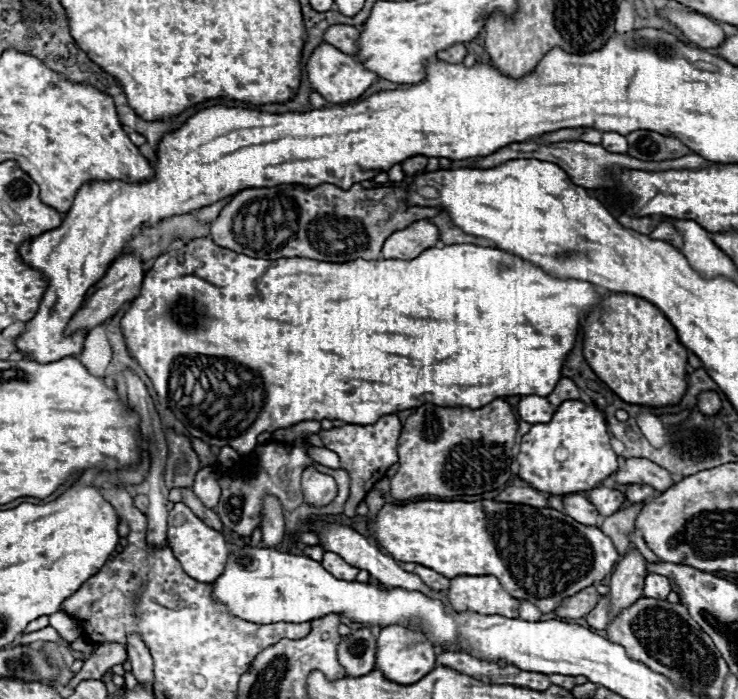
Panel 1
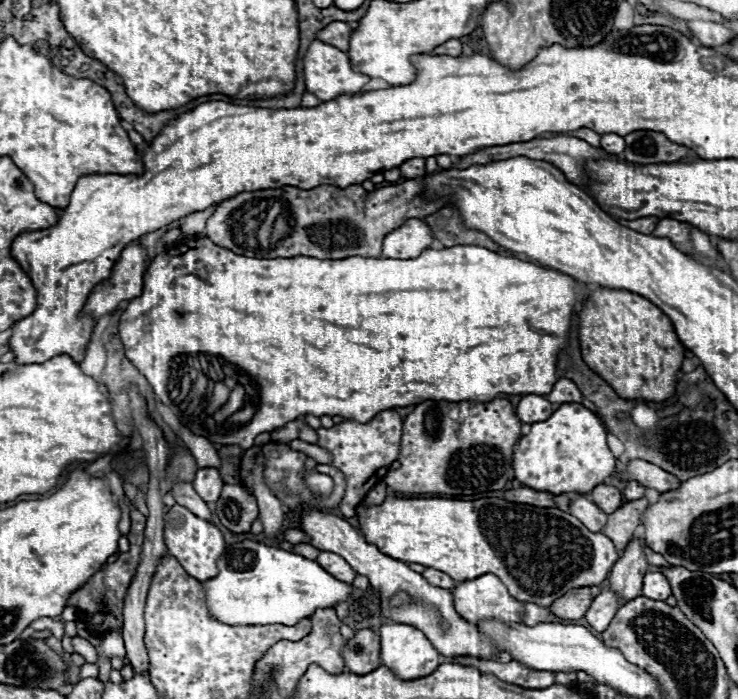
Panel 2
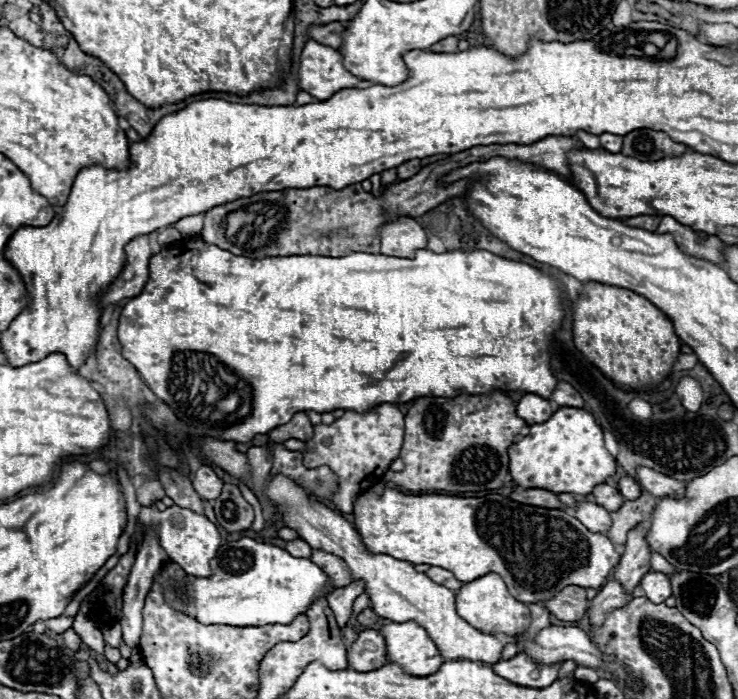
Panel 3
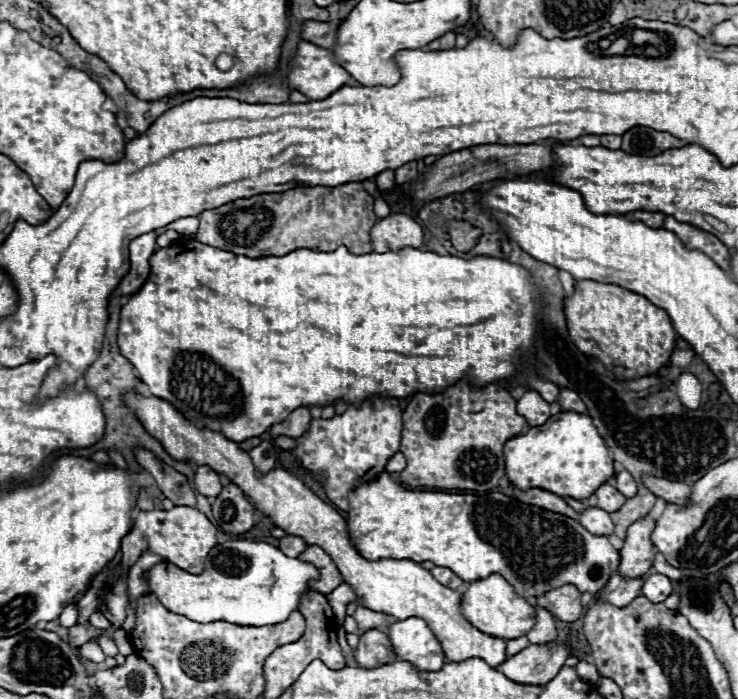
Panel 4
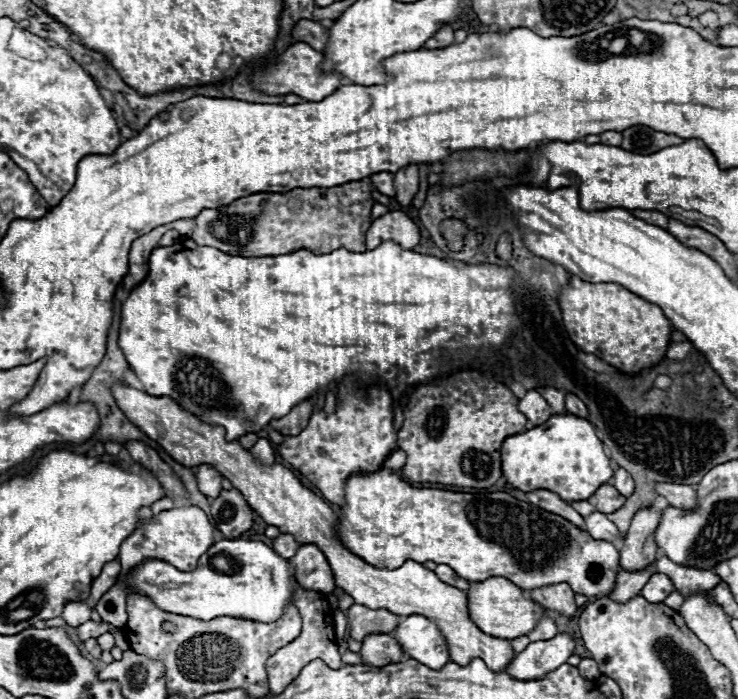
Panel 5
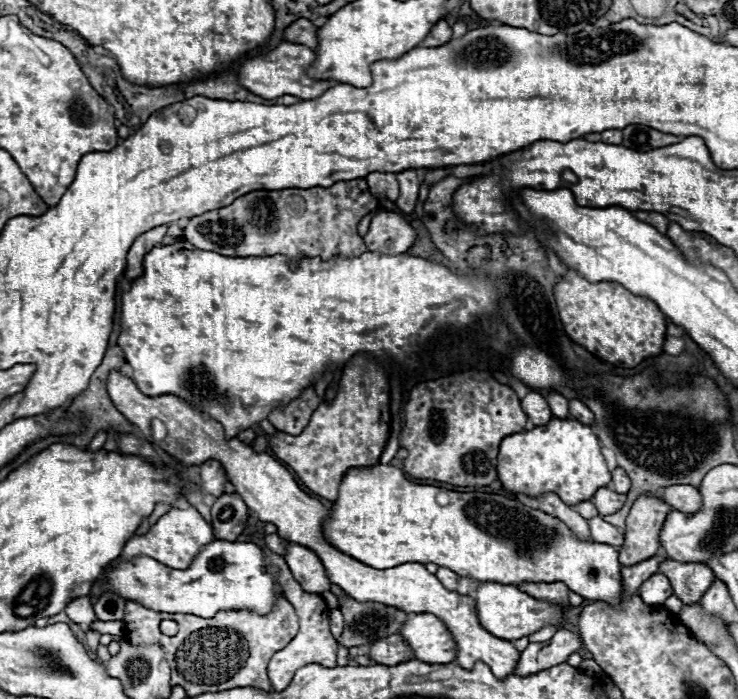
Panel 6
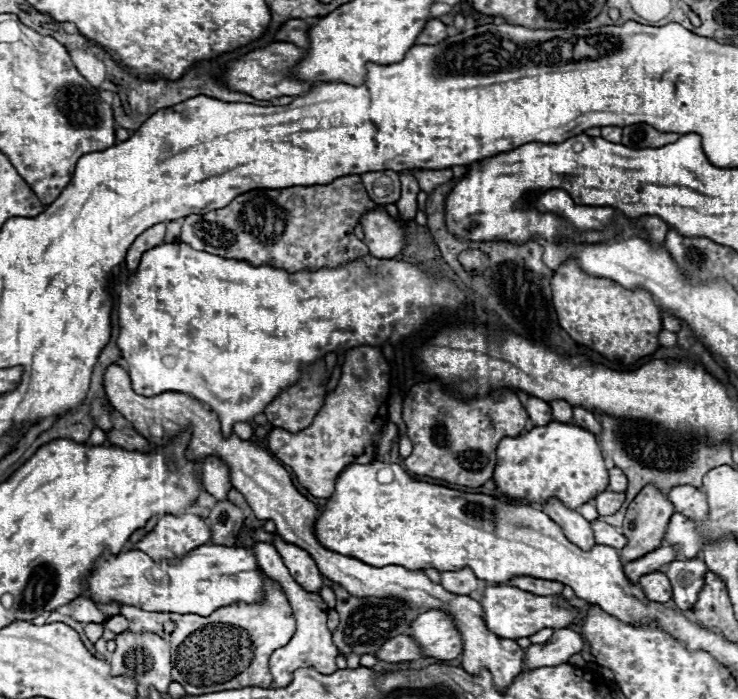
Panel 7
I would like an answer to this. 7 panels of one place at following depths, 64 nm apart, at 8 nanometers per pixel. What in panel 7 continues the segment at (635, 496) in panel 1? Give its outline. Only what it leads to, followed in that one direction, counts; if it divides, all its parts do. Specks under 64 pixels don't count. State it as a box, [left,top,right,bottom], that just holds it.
[608,468,626,492]

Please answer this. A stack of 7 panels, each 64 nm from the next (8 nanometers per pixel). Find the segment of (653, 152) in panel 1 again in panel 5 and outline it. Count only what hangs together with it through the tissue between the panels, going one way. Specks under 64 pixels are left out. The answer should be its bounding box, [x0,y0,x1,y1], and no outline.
[622,126,684,154]

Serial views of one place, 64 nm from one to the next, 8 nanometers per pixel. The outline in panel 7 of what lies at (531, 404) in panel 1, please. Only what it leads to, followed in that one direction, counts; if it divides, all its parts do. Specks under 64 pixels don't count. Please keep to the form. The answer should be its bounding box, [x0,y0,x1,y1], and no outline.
[526,396,554,426]

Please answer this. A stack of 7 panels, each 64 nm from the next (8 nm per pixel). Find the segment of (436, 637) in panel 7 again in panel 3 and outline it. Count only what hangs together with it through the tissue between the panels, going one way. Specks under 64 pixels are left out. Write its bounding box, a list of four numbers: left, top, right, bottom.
[382,620,444,676]

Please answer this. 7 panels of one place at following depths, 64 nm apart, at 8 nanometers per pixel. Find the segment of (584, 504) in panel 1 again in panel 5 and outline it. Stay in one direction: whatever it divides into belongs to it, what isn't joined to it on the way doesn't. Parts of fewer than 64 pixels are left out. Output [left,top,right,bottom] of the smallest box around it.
[586,512,620,542]

